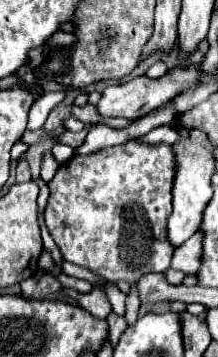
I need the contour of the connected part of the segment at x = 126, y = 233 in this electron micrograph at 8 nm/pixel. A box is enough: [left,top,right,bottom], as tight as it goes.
[44,141,174,283]

